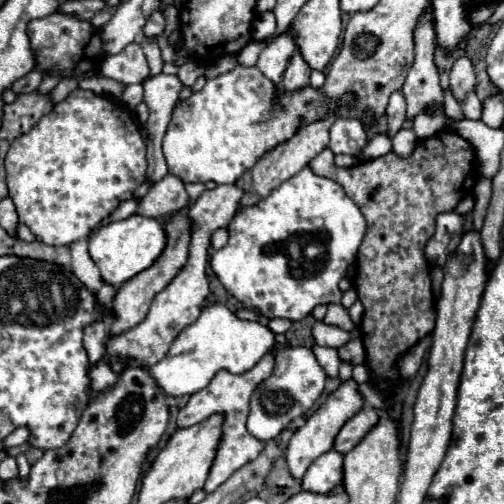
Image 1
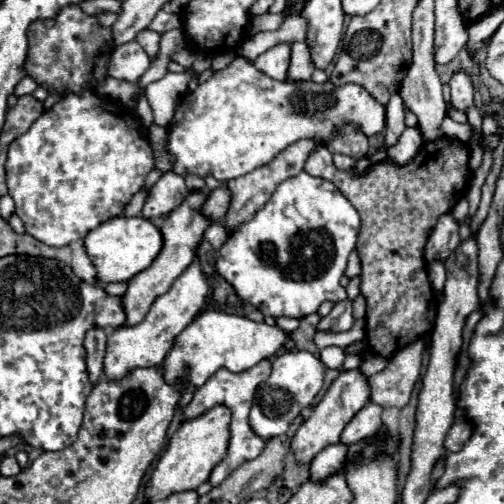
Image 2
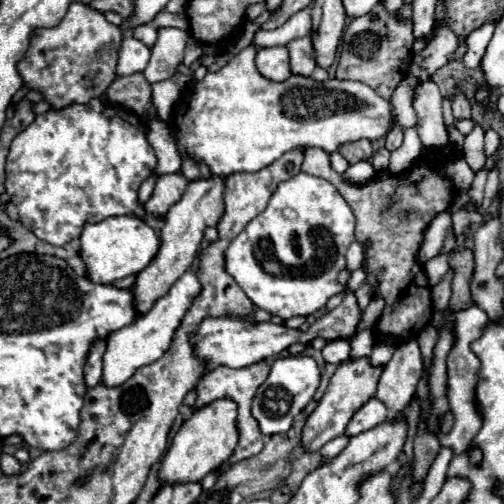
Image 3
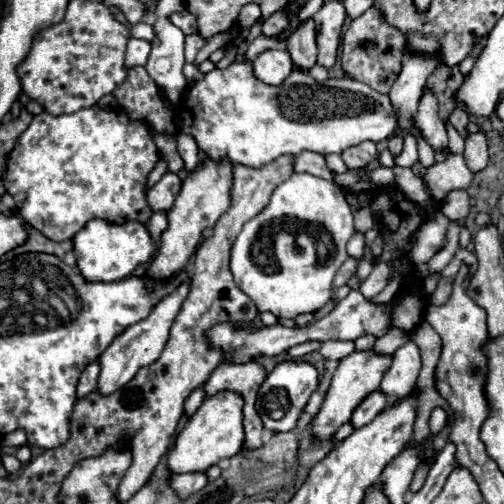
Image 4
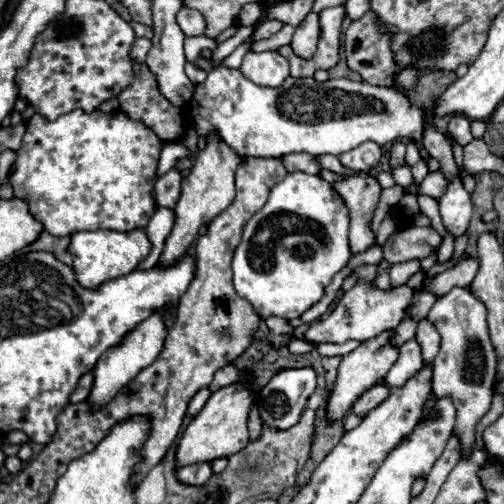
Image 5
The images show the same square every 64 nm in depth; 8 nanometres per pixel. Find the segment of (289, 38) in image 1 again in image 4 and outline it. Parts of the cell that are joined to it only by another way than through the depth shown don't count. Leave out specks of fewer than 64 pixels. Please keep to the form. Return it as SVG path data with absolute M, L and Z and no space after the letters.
M264 50L254 60L254 74L266 84L282 84L292 72L292 60L286 50Z

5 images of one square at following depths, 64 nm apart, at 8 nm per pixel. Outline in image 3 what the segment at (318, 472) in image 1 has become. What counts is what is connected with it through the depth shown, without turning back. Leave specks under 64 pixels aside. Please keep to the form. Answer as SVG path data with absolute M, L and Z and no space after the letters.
M338 436L336 440L324 444L324 448L320 448L320 456L322 456L322 462L330 462L332 458L336 458L348 444L348 438L346 436Z

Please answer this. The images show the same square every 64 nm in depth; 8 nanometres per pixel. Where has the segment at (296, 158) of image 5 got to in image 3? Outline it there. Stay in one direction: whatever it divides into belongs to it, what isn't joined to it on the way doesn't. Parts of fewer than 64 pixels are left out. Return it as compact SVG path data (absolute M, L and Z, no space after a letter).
M308 148L302 172L310 176L324 178L332 182L344 200L350 204L356 216L356 240L364 246L366 256L366 282L374 286L374 298L384 298L384 310L374 326L376 344L380 342L408 342L420 334L420 330L432 320L432 296L430 284L424 272L424 266L416 260L418 248L422 244L424 230L434 220L436 214L450 208L456 198L454 182L440 170L444 160L432 150L430 158L422 156L414 166L400 176L394 176L386 170L378 172L372 180L364 184L346 182L330 166L330 154L322 148Z

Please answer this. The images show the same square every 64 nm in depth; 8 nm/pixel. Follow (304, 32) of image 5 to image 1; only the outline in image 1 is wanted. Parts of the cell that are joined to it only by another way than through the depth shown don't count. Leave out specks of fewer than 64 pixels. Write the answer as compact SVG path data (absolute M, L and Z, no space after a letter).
M296 54L290 60L282 80L276 84L276 96L284 94L284 92L298 92L298 90L306 88L308 84L310 84L310 68L308 68L308 64L304 64L302 56Z

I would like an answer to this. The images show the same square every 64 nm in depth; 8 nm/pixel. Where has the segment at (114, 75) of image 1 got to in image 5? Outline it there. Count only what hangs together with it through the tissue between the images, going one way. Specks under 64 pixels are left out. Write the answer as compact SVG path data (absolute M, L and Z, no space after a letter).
M138 38L136 44L132 44L132 48L130 48L130 58L136 60L136 62L144 62L144 60L146 60L146 54L148 54L148 50L150 50L150 46L152 46L150 40Z

